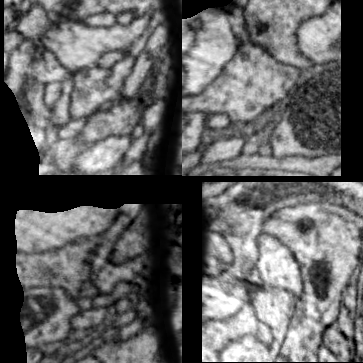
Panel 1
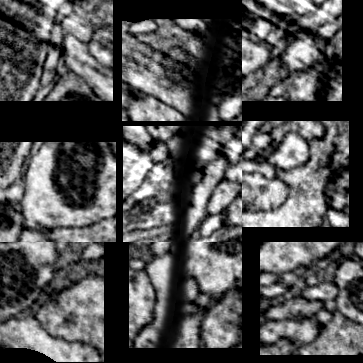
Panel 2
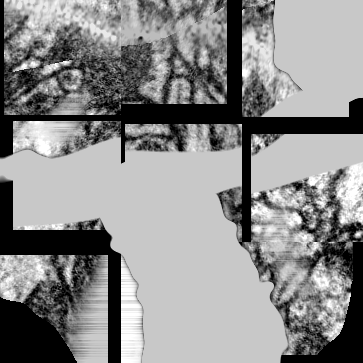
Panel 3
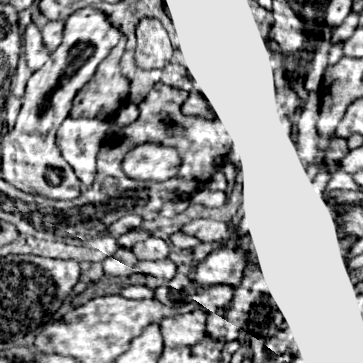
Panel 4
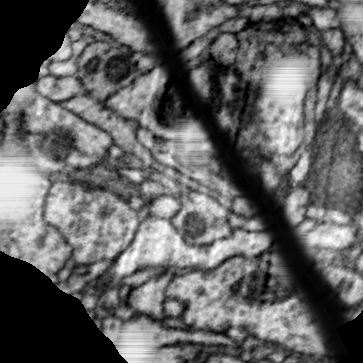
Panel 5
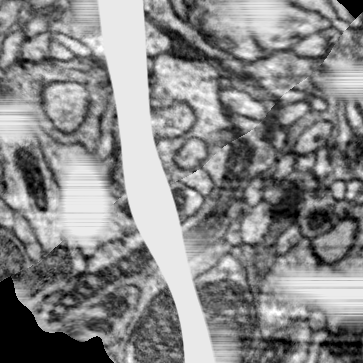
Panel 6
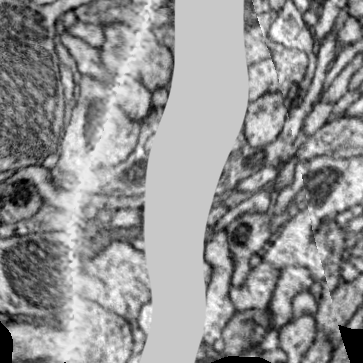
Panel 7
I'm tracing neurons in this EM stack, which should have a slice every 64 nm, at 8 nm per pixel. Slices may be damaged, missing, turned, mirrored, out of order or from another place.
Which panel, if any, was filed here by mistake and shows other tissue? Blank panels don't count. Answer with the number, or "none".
3

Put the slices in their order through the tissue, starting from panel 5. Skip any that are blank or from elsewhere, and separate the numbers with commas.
5, 2, 7, 1, 4, 6

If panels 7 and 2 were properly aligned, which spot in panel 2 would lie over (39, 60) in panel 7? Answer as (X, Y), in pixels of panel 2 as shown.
(25, 48)

